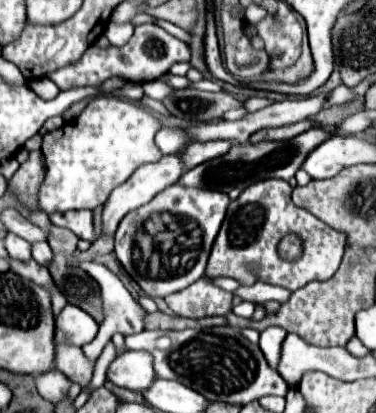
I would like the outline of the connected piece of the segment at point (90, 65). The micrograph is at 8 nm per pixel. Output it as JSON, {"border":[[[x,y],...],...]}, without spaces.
{"border":[[[146,23],[146,25],[136,25],[132,39],[124,47],[100,49],[92,45],[80,57],[80,61],[56,69],[52,75],[48,75],[48,79],[52,79],[62,91],[84,85],[102,85],[112,75],[120,75],[126,81],[144,83],[144,81],[154,81],[160,75],[168,73],[170,65],[176,61],[190,61],[190,47],[184,41],[178,41],[176,37],[166,33],[162,27]]]}

